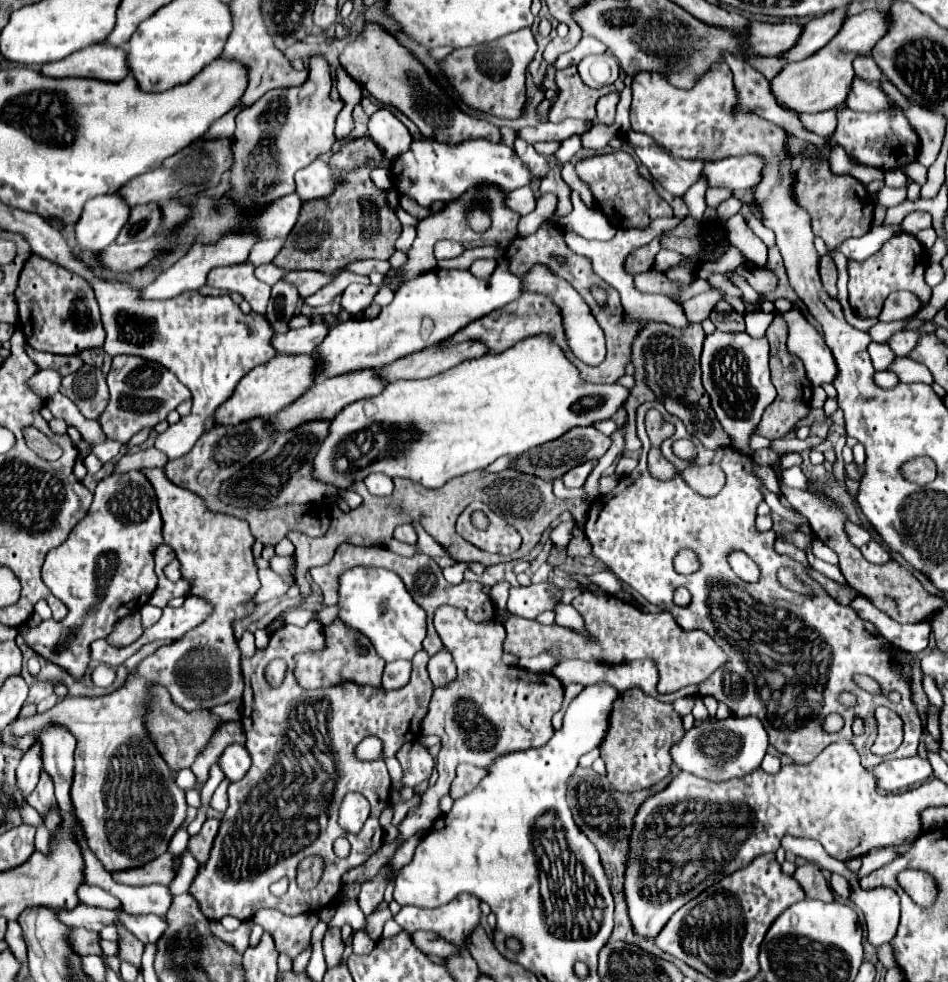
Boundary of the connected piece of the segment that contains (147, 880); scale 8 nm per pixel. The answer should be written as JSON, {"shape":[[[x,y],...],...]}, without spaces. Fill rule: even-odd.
{"shape":[[[162,854],[154,858],[154,862],[146,862],[146,866],[138,866],[134,870],[120,870],[118,874],[112,874],[112,878],[118,884],[130,884],[130,886],[144,886],[154,882],[168,886],[174,878],[172,858],[174,858],[172,854]]]}

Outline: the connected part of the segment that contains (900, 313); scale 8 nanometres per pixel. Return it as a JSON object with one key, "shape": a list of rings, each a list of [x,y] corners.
{"shape":[[[894,292],[886,298],[884,308],[880,312],[880,320],[900,320],[900,318],[906,318],[906,314],[914,314],[920,308],[922,308],[922,304],[918,302],[918,298],[914,294]]]}

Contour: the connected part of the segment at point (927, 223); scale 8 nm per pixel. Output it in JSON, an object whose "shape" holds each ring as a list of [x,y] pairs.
{"shape":[[[914,211],[900,224],[901,232],[916,235],[920,230],[932,227],[932,216],[928,212]]]}

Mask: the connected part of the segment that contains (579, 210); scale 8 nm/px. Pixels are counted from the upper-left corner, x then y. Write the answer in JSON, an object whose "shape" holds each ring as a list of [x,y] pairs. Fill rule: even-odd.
{"shape":[[[576,190],[570,192],[570,202],[574,210],[568,216],[560,218],[560,226],[566,232],[576,232],[584,238],[594,240],[612,240],[616,236],[616,228],[610,224],[610,220],[600,210],[588,208]]]}

